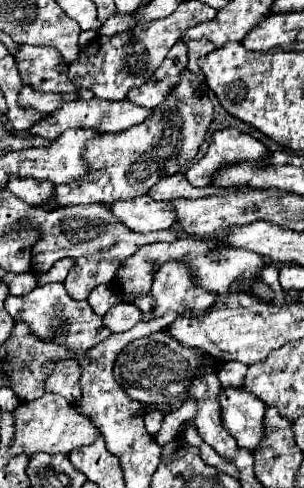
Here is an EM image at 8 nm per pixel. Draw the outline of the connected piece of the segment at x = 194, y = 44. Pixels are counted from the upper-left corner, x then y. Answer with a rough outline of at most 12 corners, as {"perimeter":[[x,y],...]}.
{"perimeter":[[208,39],[186,41],[188,45],[188,69],[200,73],[200,55],[208,55],[216,47]]}

